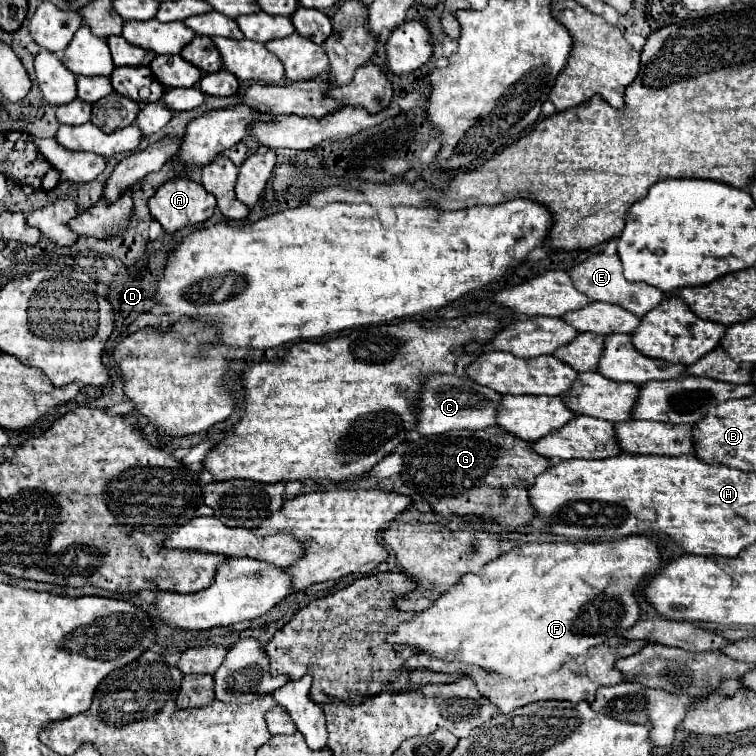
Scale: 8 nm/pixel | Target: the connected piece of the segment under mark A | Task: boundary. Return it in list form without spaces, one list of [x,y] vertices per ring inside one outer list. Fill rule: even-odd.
[[[186,177],[168,179],[158,187],[156,195],[150,197],[150,213],[168,233],[210,219],[214,209],[214,195]]]

